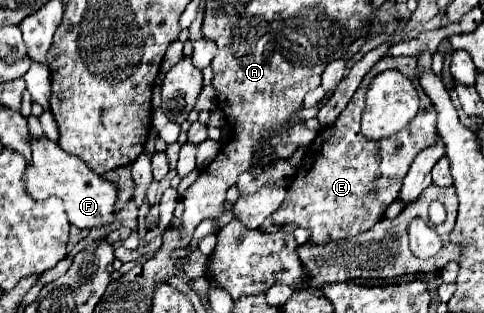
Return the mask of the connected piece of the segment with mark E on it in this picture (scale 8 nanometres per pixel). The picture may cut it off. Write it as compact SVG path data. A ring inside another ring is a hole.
M382 57L366 73L358 91L348 101L346 109L338 115L338 119L332 125L322 127L312 145L306 149L304 161L296 169L296 175L288 185L282 205L272 213L274 225L304 227L310 231L308 243L324 247L328 243L364 233L384 217L386 207L400 195L402 179L408 173L408 167L414 161L416 153L432 145L432 141L436 141L438 137L436 107L432 105L430 97L422 91L418 75L420 67L416 57ZM384 69L398 69L404 77L408 77L414 83L420 95L420 111L406 131L400 131L386 139L372 141L362 137L362 133L358 131L358 121L360 111L364 109L364 93L372 77L376 77L376 73L382 73Z

